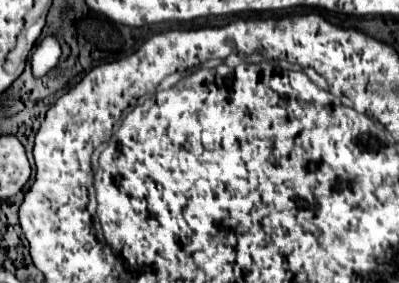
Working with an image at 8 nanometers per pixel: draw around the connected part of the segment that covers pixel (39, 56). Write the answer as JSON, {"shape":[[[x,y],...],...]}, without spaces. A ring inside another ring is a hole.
{"shape":[[[47,36],[33,52],[31,56],[31,66],[33,66],[33,76],[41,78],[45,76],[49,70],[55,68],[57,60],[61,56],[61,46],[57,42],[55,36]]]}

